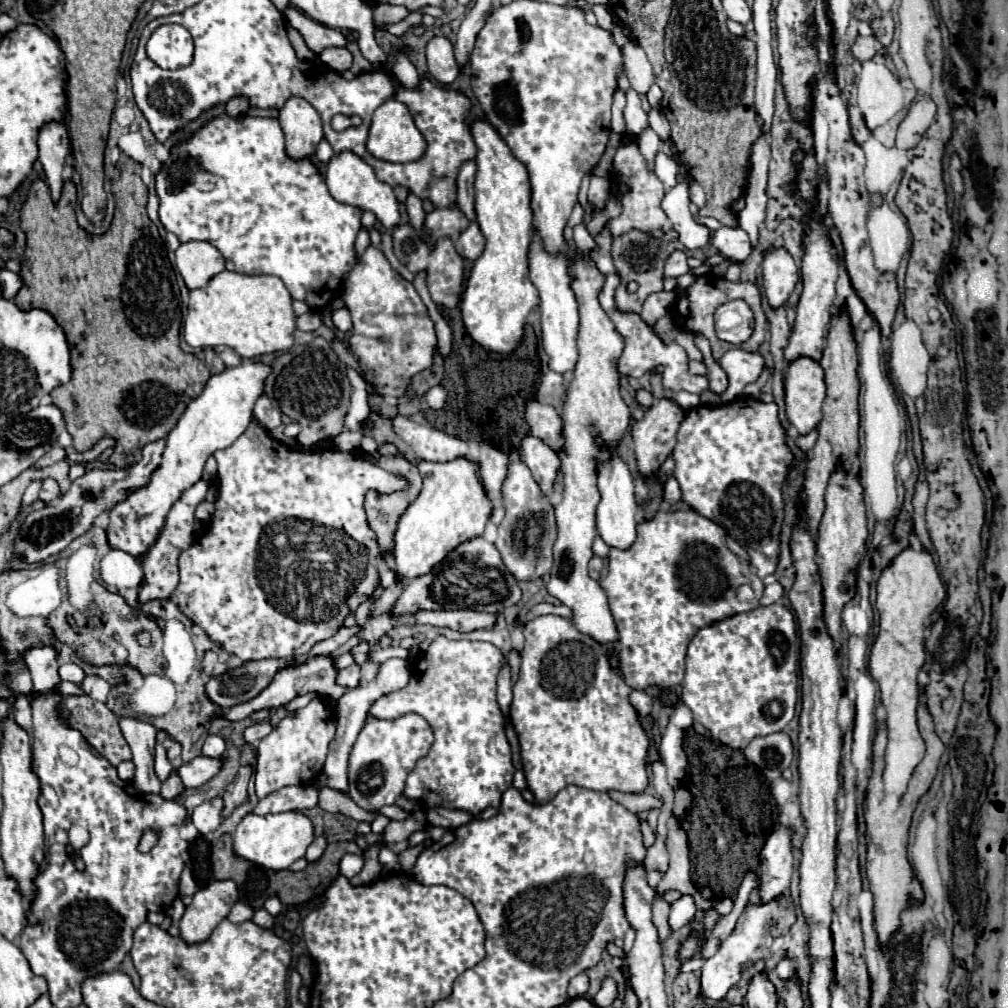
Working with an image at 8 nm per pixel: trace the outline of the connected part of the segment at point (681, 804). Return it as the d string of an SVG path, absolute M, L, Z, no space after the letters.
M676 789L676 797L674 797L674 805L672 805L672 813L682 819L686 809L690 807L692 803L692 795L686 791L686 789Z

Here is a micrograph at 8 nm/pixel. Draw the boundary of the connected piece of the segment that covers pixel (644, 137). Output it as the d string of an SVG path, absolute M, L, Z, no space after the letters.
M646 129L646 131L640 135L638 145L640 145L642 155L646 155L646 163L650 163L650 171L652 171L652 169L654 169L656 151L660 151L660 137L658 137L652 129Z

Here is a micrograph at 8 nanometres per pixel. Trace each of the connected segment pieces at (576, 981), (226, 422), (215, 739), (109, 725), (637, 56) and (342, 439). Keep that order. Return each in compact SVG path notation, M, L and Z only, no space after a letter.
M580 973L580 975L576 975L576 977L570 981L568 995L570 995L572 999L576 999L576 997L584 997L586 991L588 991L588 977L586 977L586 973Z
M242 361L242 365L226 367L222 373L216 373L208 379L204 391L188 403L182 419L166 437L164 461L154 471L150 483L128 495L126 501L118 503L112 509L106 531L108 541L114 549L122 549L132 555L148 551L164 525L164 517L170 505L180 497L184 489L188 489L202 477L208 455L218 449L230 447L246 431L252 421L254 403L264 393L266 375L270 375L268 363Z
M208 735L206 743L202 747L202 753L206 757L220 757L224 753L224 749L226 749L226 743L224 743L224 739L220 735Z
M78 695L64 697L62 707L70 725L80 729L86 741L114 767L132 757L130 745L120 733L116 715L104 703L88 695Z
M628 41L622 49L622 55L624 55L624 69L628 75L630 87L636 89L638 93L646 93L650 89L648 70L652 68L646 53L642 51L642 47L638 47L638 43Z
M356 433L356 435L338 435L334 439L334 443L336 443L336 449L340 449L340 451L352 451L352 449L360 447L360 439L362 439L362 433Z

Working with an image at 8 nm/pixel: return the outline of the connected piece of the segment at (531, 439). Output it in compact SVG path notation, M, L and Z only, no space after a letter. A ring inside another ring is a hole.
M526 435L522 439L520 449L522 449L524 461L530 467L534 479L540 483L542 491L546 495L550 495L552 493L552 483L554 483L556 473L560 469L560 459L558 459L556 451L550 445L542 443L542 439L538 439L534 435Z

